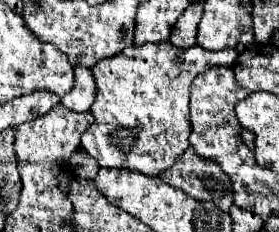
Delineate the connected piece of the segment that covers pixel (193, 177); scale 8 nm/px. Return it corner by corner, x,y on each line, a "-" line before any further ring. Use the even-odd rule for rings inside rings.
194,149
186,151
178,165
170,167
166,173
160,175
172,187
182,189
194,199
200,201
214,201
222,211
228,213
232,199
232,183
230,177
214,165
214,161
206,161
194,153

